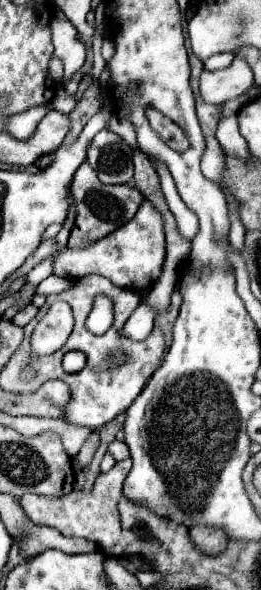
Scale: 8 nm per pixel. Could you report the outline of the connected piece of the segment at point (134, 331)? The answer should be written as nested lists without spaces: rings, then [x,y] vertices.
[[[139,304],[137,310],[131,314],[131,318],[125,322],[123,334],[135,342],[145,340],[153,330],[153,318],[155,318],[153,312],[149,312],[149,308],[145,308],[145,304]]]

